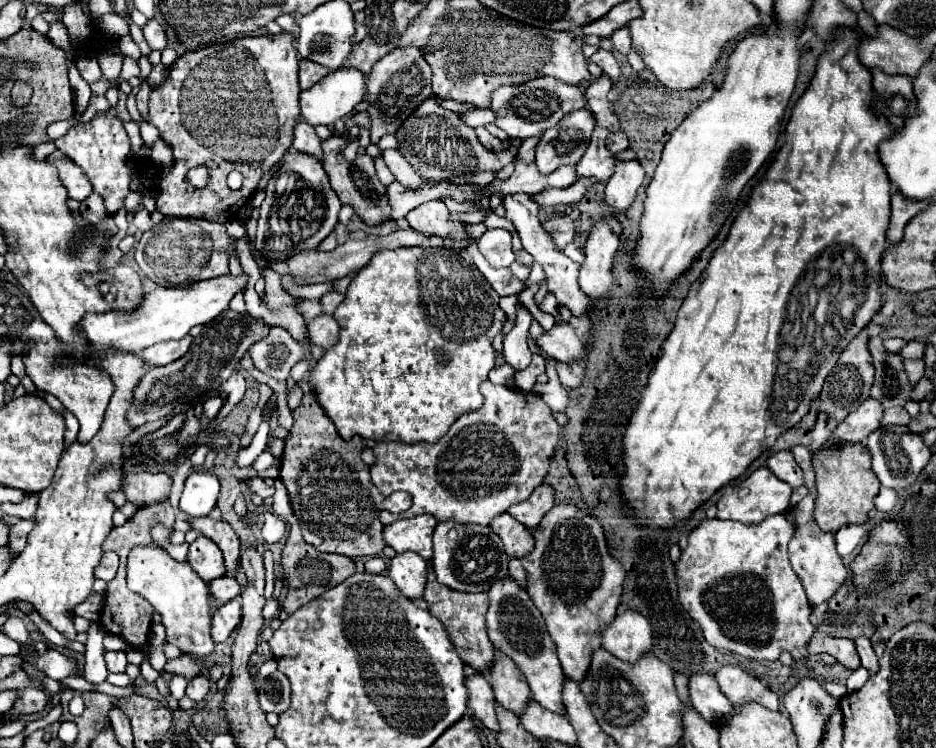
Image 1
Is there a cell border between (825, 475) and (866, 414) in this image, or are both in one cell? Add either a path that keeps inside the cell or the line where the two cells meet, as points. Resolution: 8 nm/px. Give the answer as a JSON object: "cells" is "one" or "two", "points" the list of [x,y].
{"cells":"two","points":[[829,443],[833,444],[834,446],[837,445],[837,443],[846,442],[865,443]]}

